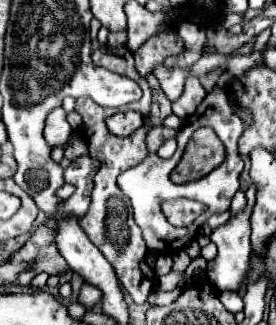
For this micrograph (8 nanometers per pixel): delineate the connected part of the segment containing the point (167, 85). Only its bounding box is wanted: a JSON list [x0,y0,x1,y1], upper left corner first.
[152,64,186,102]

